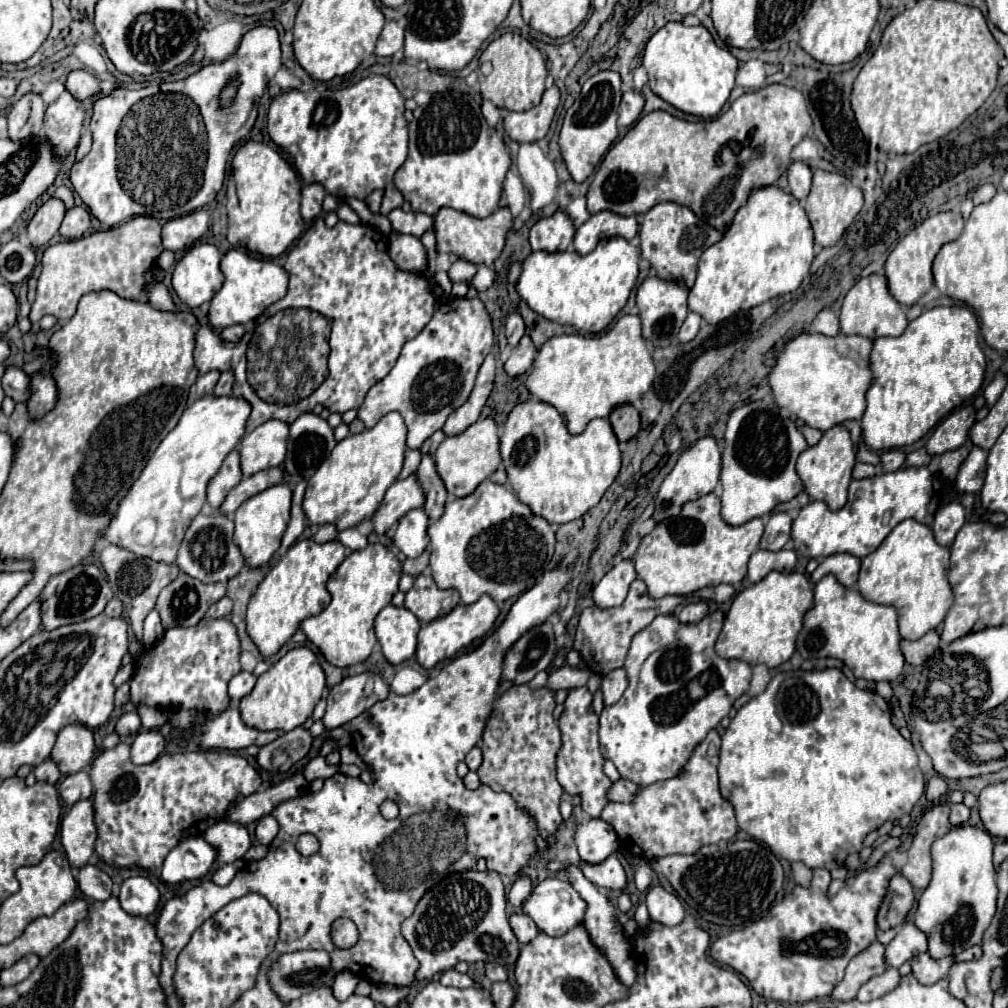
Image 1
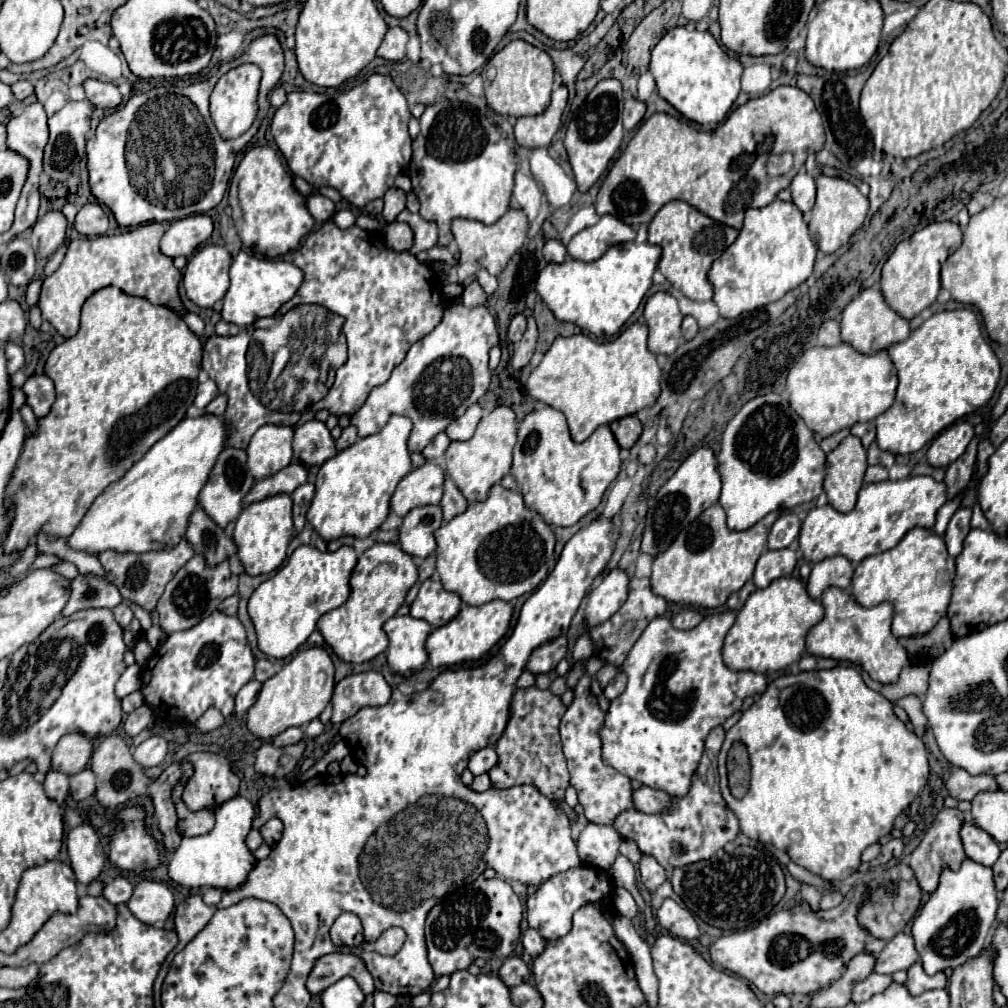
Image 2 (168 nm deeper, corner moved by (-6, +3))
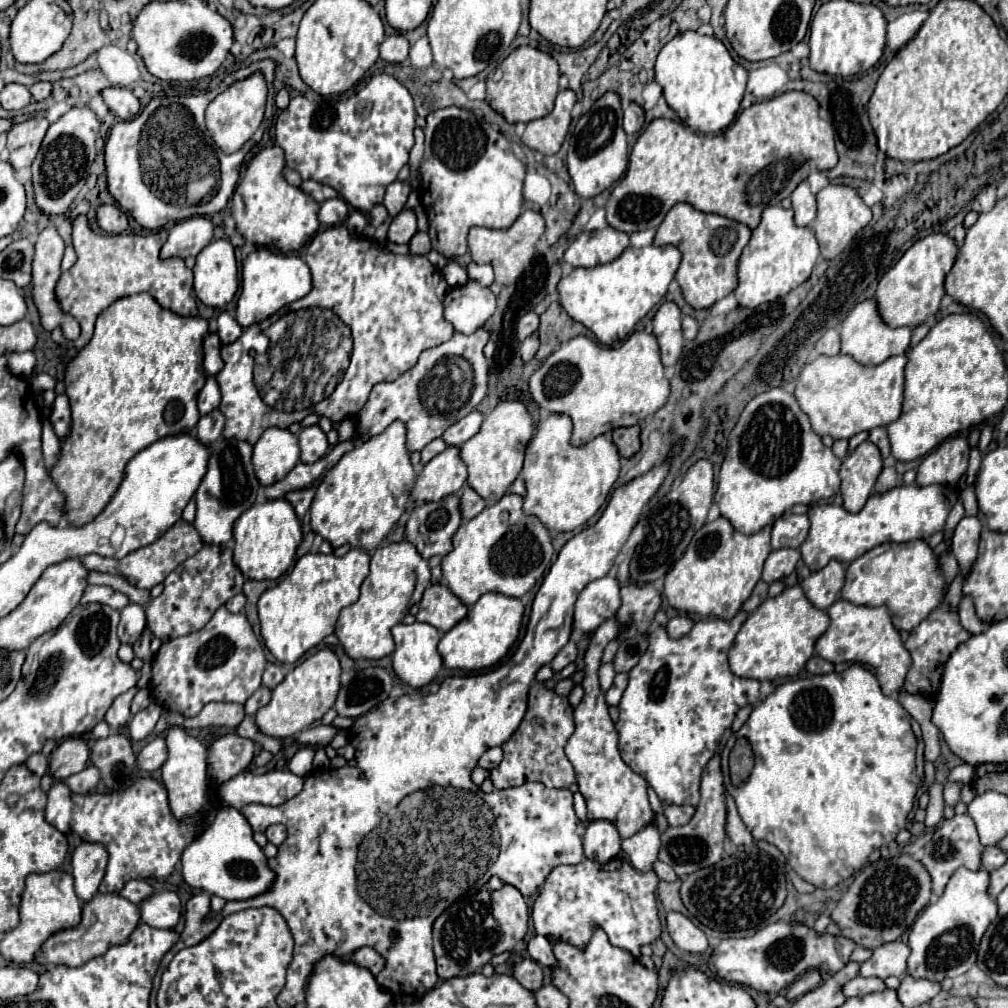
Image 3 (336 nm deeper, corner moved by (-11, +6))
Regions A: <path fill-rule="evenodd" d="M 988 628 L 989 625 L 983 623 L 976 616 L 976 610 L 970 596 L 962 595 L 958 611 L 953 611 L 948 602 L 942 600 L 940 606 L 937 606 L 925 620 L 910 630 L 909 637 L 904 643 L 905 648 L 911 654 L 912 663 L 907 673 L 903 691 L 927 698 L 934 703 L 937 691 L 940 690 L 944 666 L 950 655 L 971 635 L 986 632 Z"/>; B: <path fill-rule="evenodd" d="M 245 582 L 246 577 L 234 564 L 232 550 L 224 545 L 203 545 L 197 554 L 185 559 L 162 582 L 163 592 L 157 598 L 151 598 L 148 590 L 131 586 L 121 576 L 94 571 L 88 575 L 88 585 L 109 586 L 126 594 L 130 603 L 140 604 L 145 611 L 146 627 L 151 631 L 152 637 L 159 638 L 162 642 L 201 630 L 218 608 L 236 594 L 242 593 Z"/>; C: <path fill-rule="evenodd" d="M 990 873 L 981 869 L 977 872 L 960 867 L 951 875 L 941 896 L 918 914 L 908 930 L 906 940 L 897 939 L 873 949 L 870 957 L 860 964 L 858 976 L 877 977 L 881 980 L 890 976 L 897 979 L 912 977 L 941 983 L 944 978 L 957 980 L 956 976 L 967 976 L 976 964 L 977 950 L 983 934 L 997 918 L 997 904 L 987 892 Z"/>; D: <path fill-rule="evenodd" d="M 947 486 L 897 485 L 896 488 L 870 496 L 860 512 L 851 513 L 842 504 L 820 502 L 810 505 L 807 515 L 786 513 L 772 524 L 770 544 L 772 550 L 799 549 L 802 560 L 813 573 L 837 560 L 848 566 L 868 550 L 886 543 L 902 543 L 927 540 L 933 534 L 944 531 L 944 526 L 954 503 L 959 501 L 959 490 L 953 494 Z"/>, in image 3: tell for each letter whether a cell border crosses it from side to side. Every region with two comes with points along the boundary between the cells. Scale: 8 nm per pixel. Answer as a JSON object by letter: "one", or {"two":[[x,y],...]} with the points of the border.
{"A":{"two":[[958,611],[959,622],[971,634]]},"B":"one","C":{"two":[[906,940],[905,943],[909,948],[905,966],[905,973],[907,975]]},"D":{"two":[[806,515],[809,520],[809,528],[799,548]]}}

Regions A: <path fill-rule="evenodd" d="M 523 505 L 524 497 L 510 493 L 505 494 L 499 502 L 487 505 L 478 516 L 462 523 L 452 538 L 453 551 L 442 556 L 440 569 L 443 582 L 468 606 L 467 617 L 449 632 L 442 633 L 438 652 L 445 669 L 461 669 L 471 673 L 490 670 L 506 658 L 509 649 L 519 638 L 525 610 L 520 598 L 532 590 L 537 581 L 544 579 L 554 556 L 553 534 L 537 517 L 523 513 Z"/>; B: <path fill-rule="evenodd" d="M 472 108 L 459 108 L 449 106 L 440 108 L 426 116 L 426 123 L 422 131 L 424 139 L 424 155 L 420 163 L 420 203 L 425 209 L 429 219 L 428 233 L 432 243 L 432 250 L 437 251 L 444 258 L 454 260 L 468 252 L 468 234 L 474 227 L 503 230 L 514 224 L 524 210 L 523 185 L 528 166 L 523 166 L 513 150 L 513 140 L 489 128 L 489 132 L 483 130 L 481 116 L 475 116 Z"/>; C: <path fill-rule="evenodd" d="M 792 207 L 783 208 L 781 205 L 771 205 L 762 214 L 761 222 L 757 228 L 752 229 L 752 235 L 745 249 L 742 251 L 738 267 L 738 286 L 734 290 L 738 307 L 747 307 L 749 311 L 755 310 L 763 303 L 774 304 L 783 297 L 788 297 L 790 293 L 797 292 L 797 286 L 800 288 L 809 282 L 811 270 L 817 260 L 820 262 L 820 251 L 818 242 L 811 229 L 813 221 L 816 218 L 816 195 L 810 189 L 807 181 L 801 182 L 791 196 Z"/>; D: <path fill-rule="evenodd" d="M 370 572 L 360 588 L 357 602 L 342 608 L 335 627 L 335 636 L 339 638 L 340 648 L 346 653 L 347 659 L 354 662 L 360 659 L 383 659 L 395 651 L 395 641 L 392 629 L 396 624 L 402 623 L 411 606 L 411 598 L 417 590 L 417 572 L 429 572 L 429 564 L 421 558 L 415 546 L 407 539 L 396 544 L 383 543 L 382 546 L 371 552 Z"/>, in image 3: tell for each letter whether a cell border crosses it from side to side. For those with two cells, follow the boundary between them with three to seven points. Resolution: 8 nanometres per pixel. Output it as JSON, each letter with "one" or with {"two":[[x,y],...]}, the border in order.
{"A":{"two":[[519,599],[496,591],[487,591],[468,607]]},"B":"one","C":{"two":[[792,207],[794,223],[809,227]]},"D":"one"}

